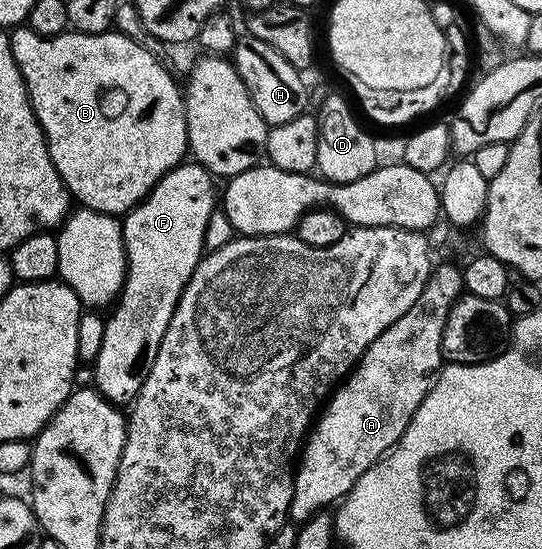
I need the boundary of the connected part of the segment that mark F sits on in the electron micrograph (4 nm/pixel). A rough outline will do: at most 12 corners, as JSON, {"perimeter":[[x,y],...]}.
{"perimeter":[[183,162],[122,221],[91,366],[129,404],[204,255],[214,179]]}

